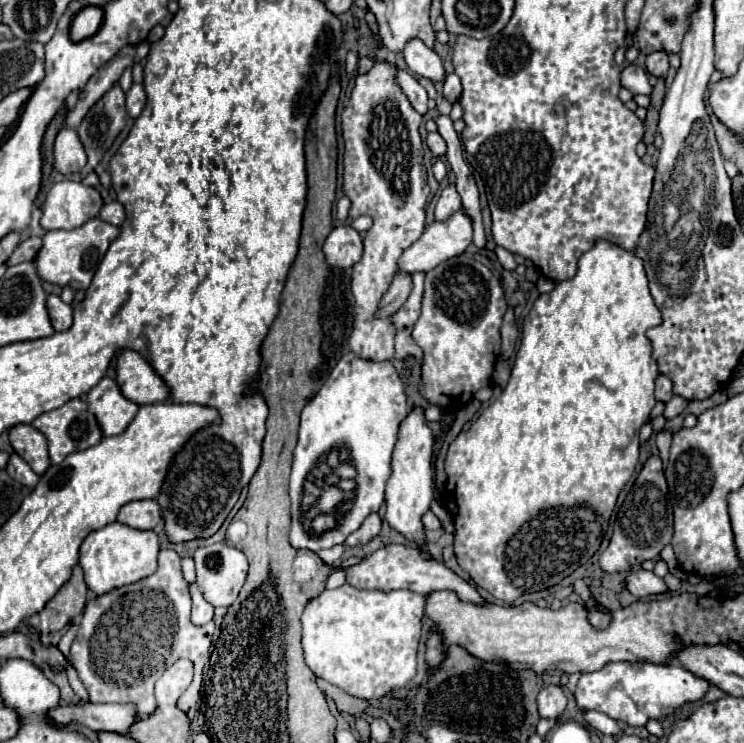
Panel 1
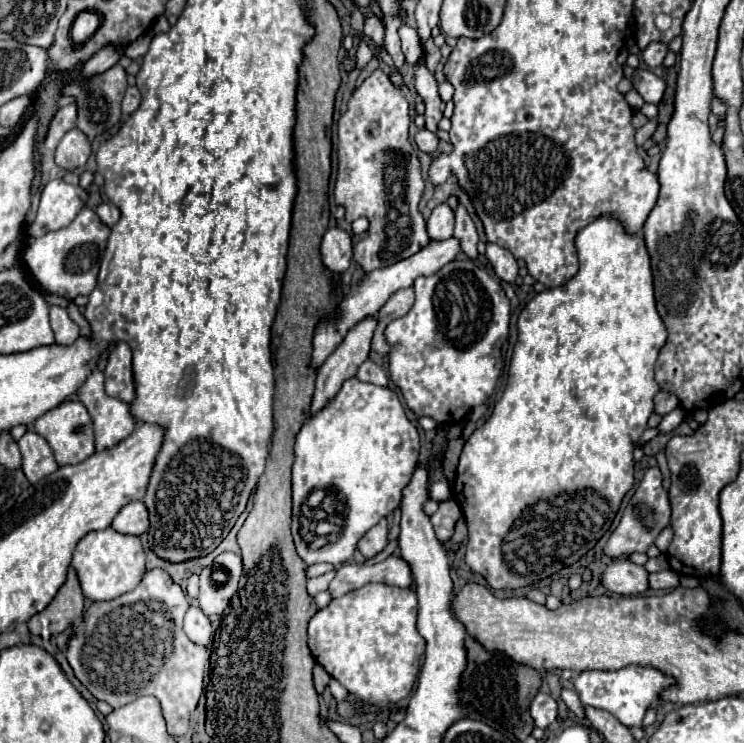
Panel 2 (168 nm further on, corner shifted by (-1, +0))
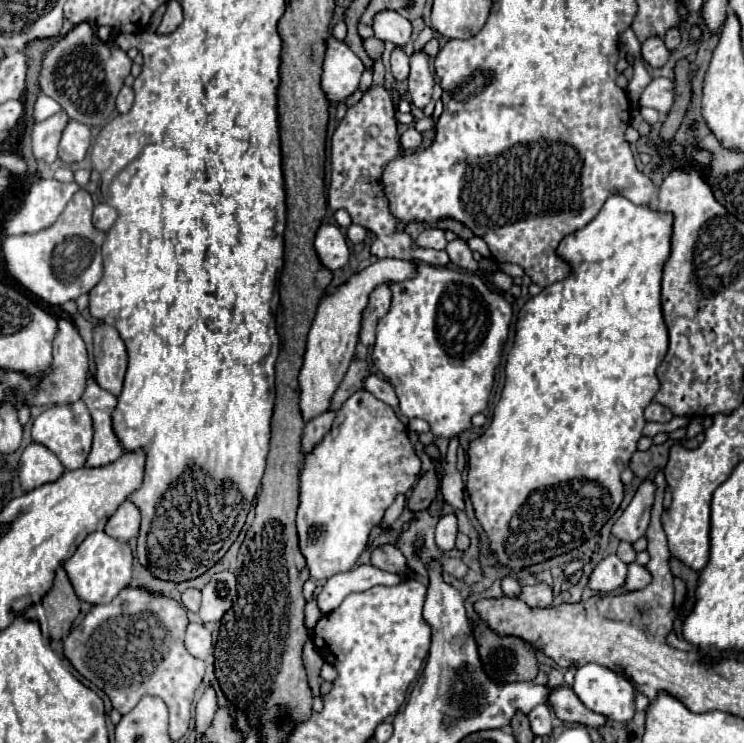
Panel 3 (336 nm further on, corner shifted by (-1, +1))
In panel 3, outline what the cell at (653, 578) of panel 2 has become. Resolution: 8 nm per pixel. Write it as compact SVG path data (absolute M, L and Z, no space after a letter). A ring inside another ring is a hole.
M632 562L628 566L628 578L626 578L624 588L626 590L642 590L642 588L646 588L650 584L650 580L652 580L652 574L648 572L648 568Z

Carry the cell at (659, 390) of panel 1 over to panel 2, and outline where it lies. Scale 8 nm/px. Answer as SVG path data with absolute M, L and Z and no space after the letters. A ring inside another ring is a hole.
M658 391L656 397L654 397L654 413L658 415L668 415L670 411L674 411L678 407L678 399L670 393L664 393L664 391Z

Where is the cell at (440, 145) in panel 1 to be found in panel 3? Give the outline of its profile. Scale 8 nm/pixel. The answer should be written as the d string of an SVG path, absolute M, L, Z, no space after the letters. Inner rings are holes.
M408 126L408 130L400 136L400 142L406 150L416 150L422 144L422 134L414 126Z

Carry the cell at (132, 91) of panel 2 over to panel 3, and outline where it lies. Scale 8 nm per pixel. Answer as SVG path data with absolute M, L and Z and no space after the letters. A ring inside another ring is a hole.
M124 86L122 90L120 90L120 94L118 94L118 100L116 100L116 106L118 106L118 112L128 112L130 108L132 108L132 104L134 104L134 90L132 88L128 88L128 86Z

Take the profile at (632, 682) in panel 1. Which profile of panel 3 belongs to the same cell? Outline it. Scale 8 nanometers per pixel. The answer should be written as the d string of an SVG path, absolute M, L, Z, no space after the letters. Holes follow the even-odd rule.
M586 664L576 670L572 688L592 712L604 714L616 722L628 722L634 716L636 690L620 672L600 664Z

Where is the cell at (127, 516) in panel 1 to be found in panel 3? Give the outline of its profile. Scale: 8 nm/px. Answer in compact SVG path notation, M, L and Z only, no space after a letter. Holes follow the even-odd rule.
M126 500L112 514L112 518L108 520L104 532L108 536L116 538L116 540L128 542L130 538L134 538L138 534L138 528L140 528L140 510L138 510L138 506L134 502Z

